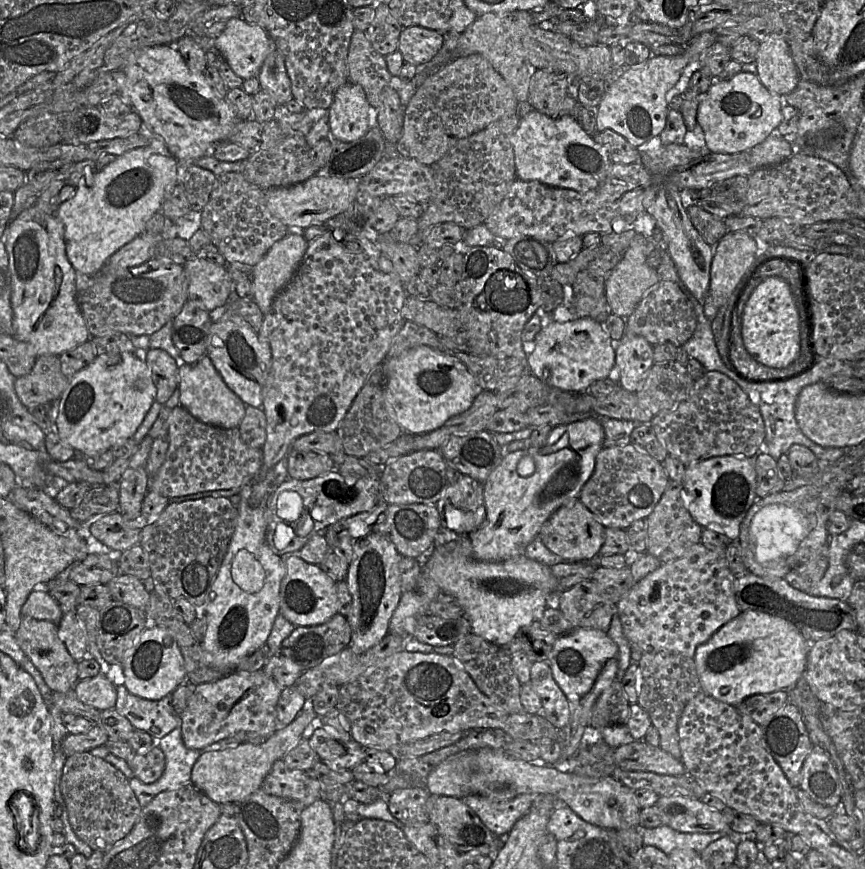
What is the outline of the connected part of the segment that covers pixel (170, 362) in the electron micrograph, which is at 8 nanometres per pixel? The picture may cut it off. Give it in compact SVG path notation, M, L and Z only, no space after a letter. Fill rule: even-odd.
M159 348L148 349L144 361L151 369L152 380L156 387L155 400L164 405L178 387L177 362Z

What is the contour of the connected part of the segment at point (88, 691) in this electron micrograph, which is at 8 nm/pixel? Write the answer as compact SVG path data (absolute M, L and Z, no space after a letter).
M103 673L89 680L79 680L74 686L74 691L81 702L100 711L115 707L116 686Z

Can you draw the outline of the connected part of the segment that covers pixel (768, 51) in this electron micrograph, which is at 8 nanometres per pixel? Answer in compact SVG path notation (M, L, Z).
M771 33L760 43L755 63L760 82L778 95L791 93L800 81L788 42L779 34Z

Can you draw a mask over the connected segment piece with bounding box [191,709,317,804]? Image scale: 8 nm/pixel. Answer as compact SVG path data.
M313 709L301 711L293 722L278 729L260 745L241 743L202 754L192 768L191 783L217 804L241 802L261 788L274 762L282 759L302 739L303 731L316 717Z

